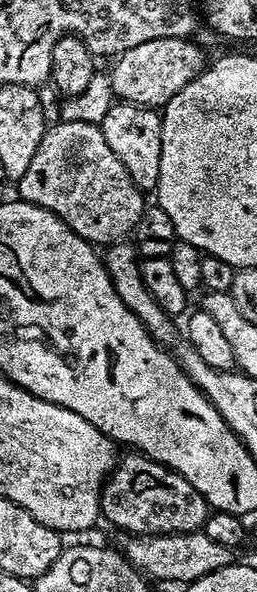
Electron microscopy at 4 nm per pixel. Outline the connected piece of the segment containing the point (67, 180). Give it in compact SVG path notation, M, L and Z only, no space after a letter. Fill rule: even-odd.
M63 120L60 124L52 123L41 138L41 146L37 146L37 154L29 161L25 174L17 182L18 199L26 204L49 210L69 230L87 241L92 246L110 246L126 241L135 231L137 218L141 218L145 207L145 194L129 178L129 170L121 166L121 158L109 150L109 142L105 142L105 134L98 123L90 124L87 120Z

